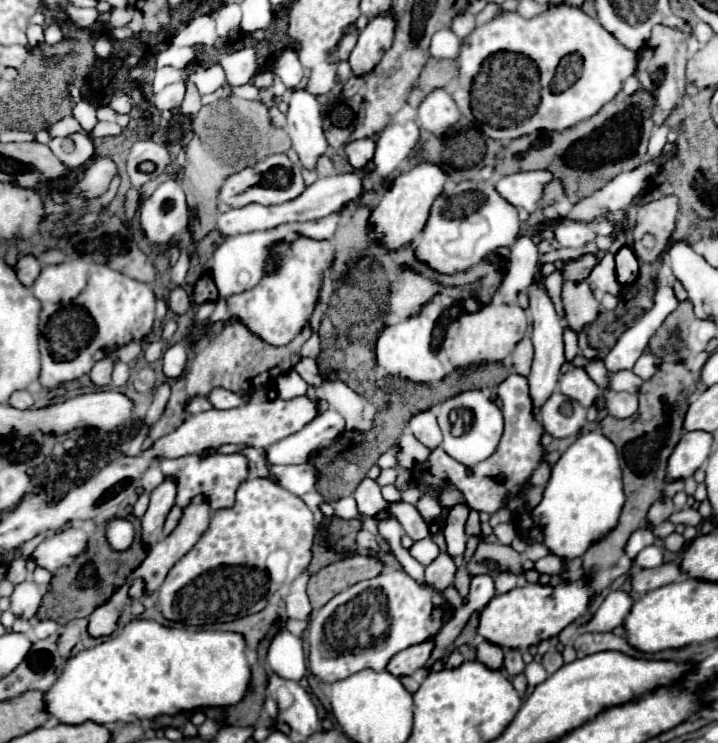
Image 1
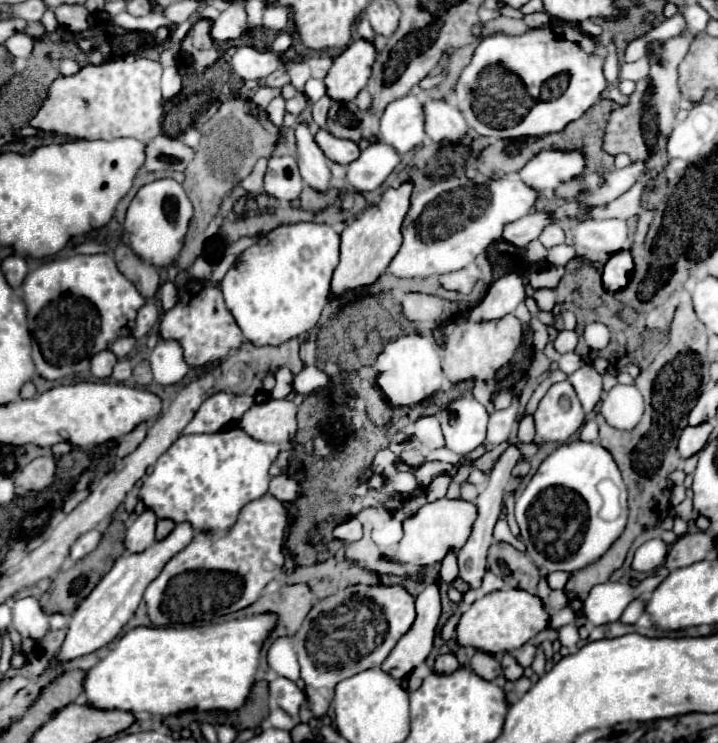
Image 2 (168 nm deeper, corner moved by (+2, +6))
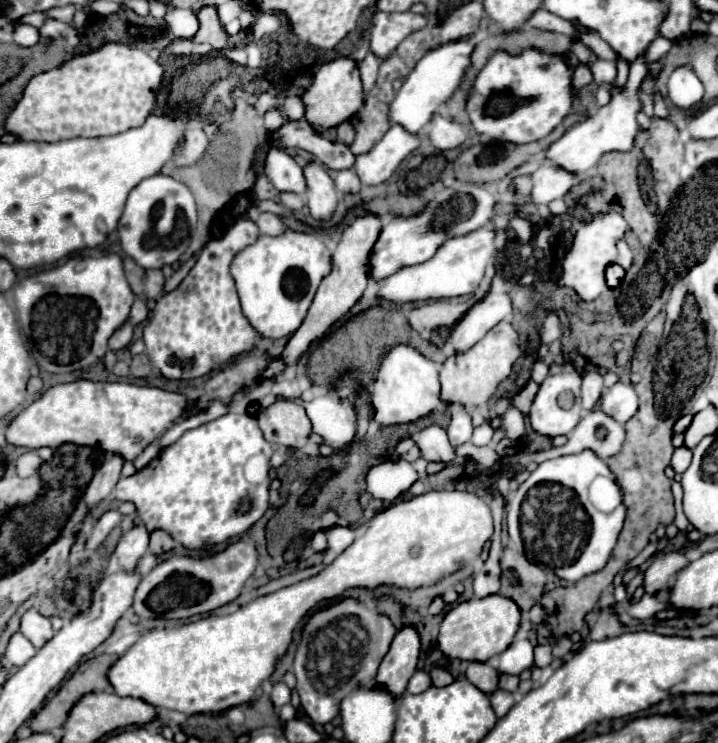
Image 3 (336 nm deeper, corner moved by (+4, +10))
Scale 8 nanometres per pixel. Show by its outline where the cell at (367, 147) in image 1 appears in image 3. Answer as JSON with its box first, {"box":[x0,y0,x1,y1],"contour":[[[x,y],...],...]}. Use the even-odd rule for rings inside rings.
{"box":[272,119,354,169],"contour":[[[306,119],[288,121],[284,127],[272,133],[274,145],[298,147],[312,153],[328,169],[350,169],[354,167],[354,155],[342,141],[330,141],[318,133]]]}

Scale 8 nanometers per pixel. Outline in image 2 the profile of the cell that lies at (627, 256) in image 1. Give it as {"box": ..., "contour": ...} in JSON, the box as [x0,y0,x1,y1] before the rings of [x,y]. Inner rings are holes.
{"box":[602,251,632,291],"contour":[[[620,251],[612,255],[602,271],[602,283],[606,291],[620,291],[628,285],[632,273],[632,255],[628,251]]]}

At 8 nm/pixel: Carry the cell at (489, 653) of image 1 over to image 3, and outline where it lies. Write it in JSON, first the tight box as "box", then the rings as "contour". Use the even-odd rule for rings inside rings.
{"box":[466,661,500,693],"contour":[[[480,661],[468,663],[466,679],[472,681],[484,693],[492,693],[498,687],[498,677],[500,677],[500,673],[488,663],[480,663]]]}

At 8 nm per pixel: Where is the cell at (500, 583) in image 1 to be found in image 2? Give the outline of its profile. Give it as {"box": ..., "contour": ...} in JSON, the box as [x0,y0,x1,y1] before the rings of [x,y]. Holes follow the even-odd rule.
{"box":[480,573,504,593],"contour":[[[486,573],[484,575],[484,579],[482,579],[482,585],[480,585],[480,591],[482,593],[492,593],[492,591],[500,591],[504,587],[504,581],[498,577],[498,575],[494,575],[494,573]]]}

